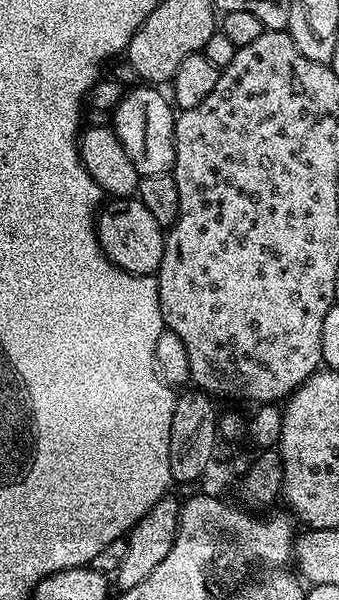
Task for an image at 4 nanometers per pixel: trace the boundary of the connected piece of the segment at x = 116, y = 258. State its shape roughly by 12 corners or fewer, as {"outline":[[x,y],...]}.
{"outline":[[138,198],[99,209],[108,261],[135,276],[160,271],[165,229]]}

